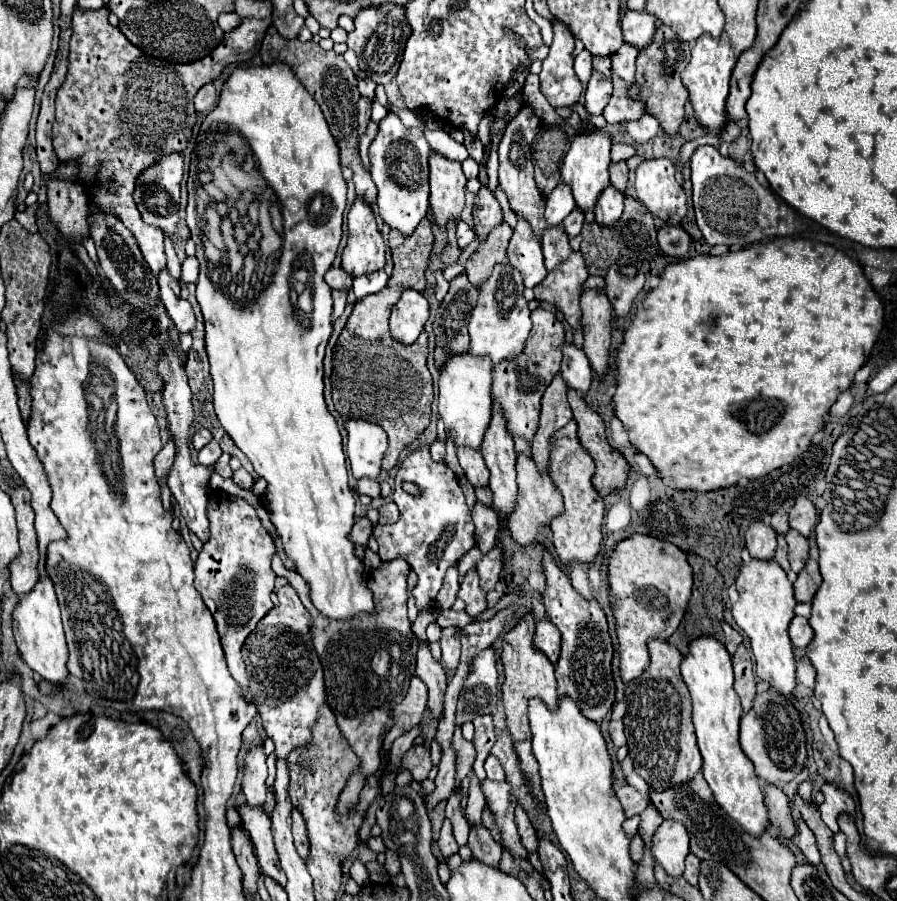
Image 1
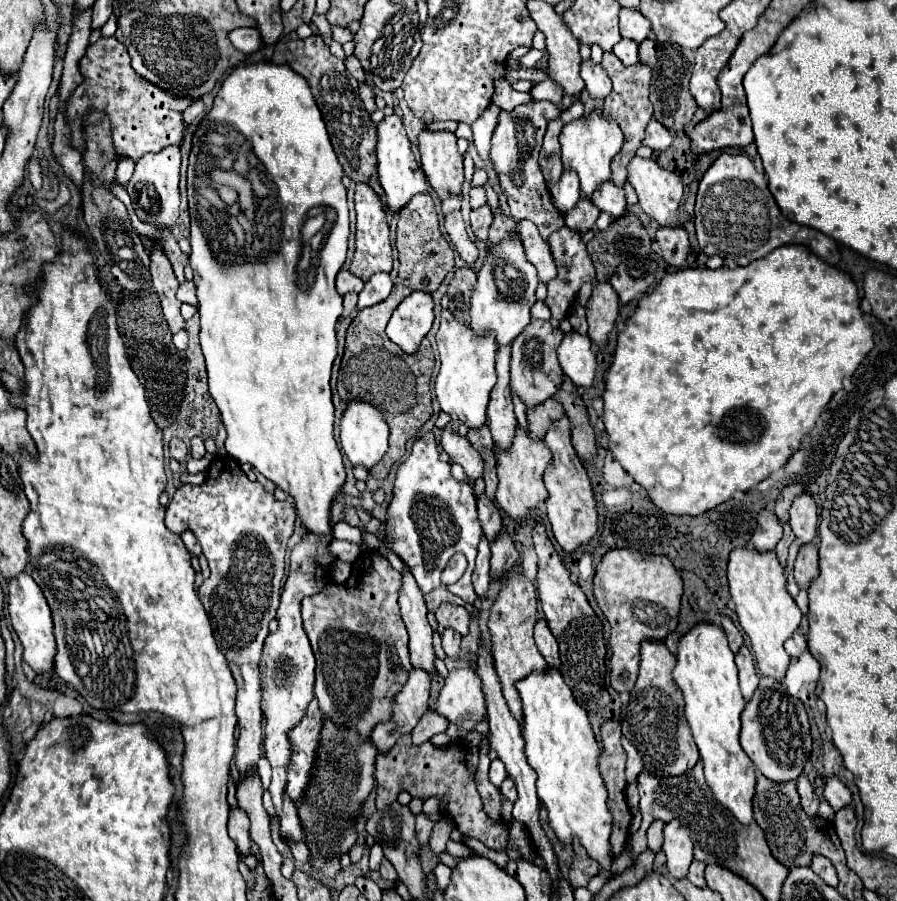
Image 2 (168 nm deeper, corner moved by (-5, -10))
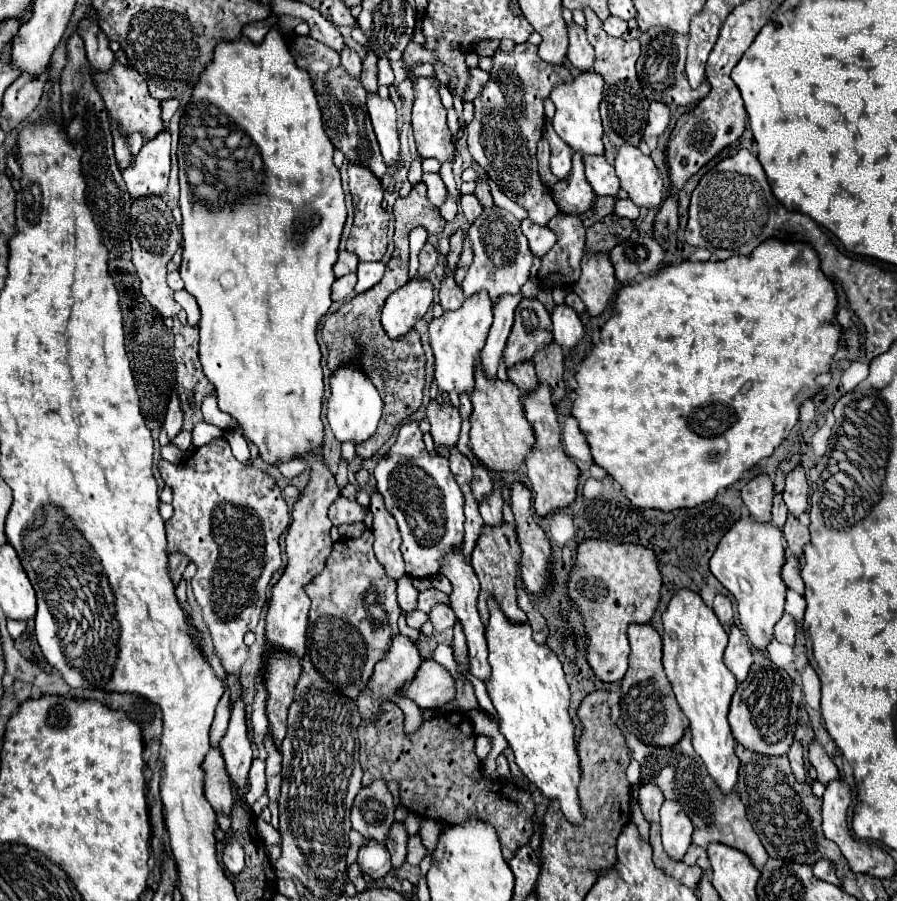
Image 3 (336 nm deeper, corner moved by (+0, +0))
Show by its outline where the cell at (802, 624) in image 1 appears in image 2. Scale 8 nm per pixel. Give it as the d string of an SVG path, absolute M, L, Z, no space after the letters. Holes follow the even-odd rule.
M795 632L795 634L785 642L785 650L787 650L789 656L797 658L803 650L807 650L807 640L805 640L805 636L803 636L801 632Z

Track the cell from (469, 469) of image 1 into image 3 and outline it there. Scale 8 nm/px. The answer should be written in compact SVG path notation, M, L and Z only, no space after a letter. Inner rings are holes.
M432 400L428 404L426 418L432 424L430 434L434 438L434 444L444 446L448 450L456 448L458 436L460 436L460 426L462 426L462 418L460 418L458 410L452 404L440 404L440 402Z

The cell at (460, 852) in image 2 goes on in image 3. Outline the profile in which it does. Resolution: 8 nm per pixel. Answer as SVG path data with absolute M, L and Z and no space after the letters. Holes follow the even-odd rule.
M424 820L422 826L420 826L420 836L422 836L422 842L426 846L428 852L432 852L436 848L436 842L438 842L438 836L440 836L440 822L436 820Z

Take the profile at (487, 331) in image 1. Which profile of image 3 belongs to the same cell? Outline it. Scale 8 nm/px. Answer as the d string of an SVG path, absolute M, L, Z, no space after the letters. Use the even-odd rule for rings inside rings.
M486 208L468 230L468 238L474 250L474 262L462 280L462 292L466 298L486 290L492 302L498 302L506 294L518 294L522 284L530 278L532 252L528 240L520 230L520 220L504 208Z

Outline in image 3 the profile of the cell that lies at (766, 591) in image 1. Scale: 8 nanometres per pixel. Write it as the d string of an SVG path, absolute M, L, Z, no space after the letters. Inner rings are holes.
M752 518L738 520L718 542L718 548L710 560L712 574L720 584L736 598L738 616L744 632L748 634L752 646L764 652L774 638L774 624L784 614L786 586L780 578L780 568L784 564L782 532L772 526L758 526Z

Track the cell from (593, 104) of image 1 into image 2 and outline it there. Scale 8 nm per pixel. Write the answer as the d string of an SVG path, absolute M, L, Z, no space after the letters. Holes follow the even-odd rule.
M593 60L581 62L581 78L585 80L585 90L595 100L603 100L611 92L611 80L601 64L593 64Z

